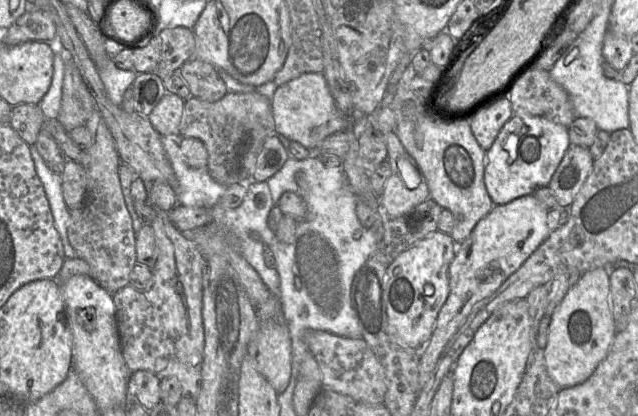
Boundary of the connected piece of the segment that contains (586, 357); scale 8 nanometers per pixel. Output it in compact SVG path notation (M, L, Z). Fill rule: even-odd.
M601 267L583 273L551 316L543 354L547 372L560 388L586 381L607 356L617 334L610 303L610 269Z

